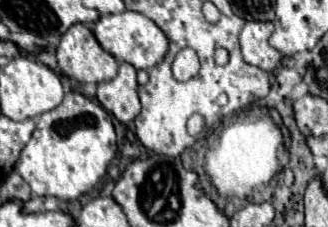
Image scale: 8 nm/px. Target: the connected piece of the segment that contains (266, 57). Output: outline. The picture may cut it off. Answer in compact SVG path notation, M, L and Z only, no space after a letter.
M247 21L239 35L245 63L261 67L267 73L271 73L283 59L283 55L269 45L271 31L273 31L271 21Z

